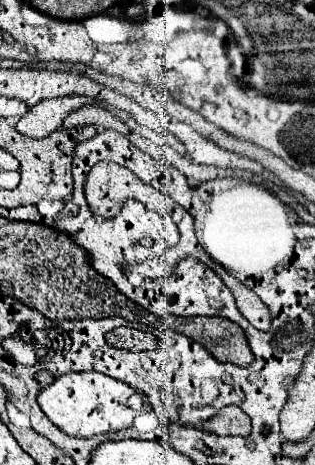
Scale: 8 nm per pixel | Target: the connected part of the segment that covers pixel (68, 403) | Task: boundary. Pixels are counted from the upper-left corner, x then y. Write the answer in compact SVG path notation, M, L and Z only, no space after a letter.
M97 371L67 373L67 375L57 377L51 385L39 391L37 403L55 427L75 437L93 437L93 435L101 435L109 431L127 429L133 425L133 419L141 411L151 409L145 397L137 389Z

